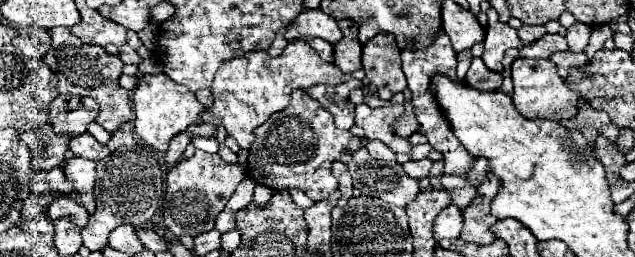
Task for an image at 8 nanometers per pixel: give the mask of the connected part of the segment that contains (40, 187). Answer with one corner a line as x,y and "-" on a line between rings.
54,168
50,172
34,172
32,174
32,182
30,182
32,192
36,194
44,194
44,192
56,192
60,196
68,196
70,200
78,202
78,198
74,196
74,186
72,182
64,176
64,172
60,168

